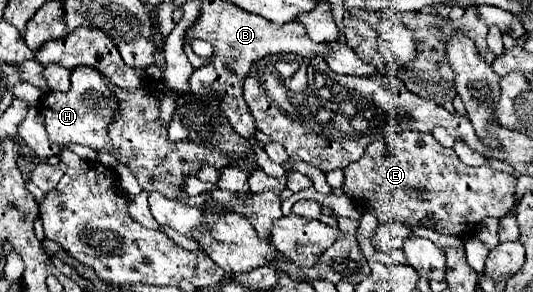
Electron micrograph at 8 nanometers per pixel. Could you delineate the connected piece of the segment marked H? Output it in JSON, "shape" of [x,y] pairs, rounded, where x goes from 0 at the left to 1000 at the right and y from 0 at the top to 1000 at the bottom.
{"shape":[[[148,226],[133,247],[133,308],[126,322],[92,322],[77,342],[77,390],[84,397],[84,432],[92,479],[126,500],[126,493],[156,493],[174,514],[212,521],[208,479],[201,466],[201,432],[212,411],[220,377],[220,342],[208,308],[193,288],[193,260],[178,233]]]}

